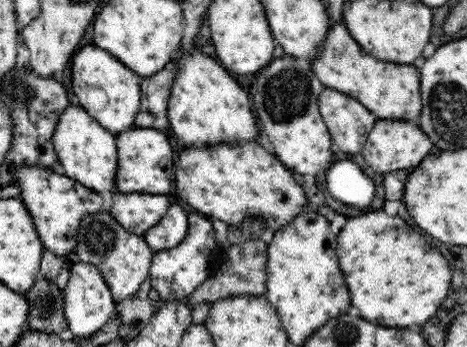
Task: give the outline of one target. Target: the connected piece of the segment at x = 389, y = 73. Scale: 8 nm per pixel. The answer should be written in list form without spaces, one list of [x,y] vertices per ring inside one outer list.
[[[331,26],[318,58],[310,61],[314,76],[325,86],[361,102],[377,119],[402,119],[418,123],[422,112],[421,82],[413,64],[392,64],[370,56],[356,44],[346,26]]]

